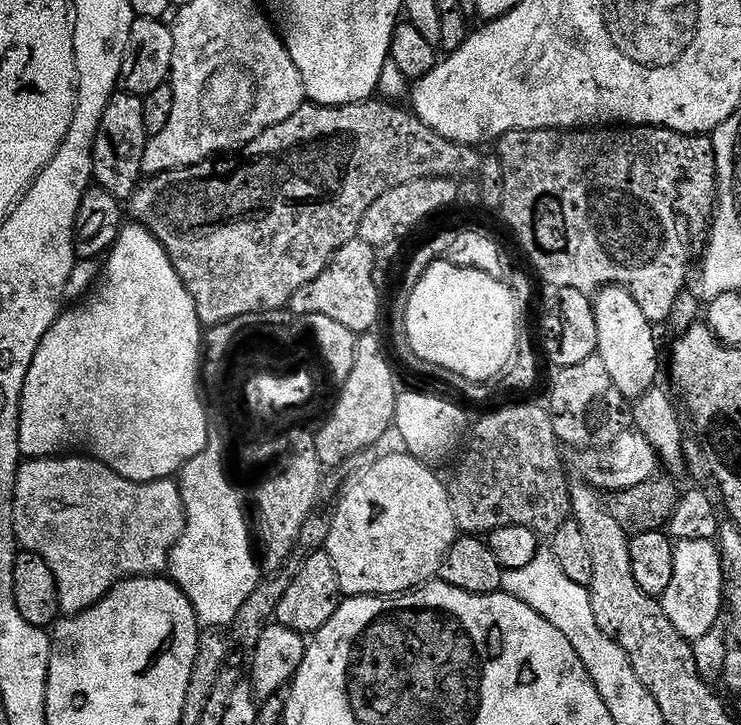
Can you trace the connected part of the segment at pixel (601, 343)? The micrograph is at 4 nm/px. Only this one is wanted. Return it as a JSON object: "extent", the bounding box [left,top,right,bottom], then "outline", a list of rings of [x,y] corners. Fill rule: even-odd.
{"extent":[591,287,657,402],"outline":[[[603,287],[595,293],[596,301],[593,302],[591,311],[595,315],[595,325],[597,328],[596,351],[611,379],[623,389],[628,402],[635,402],[645,391],[652,388],[657,383],[656,380],[656,336],[652,333],[653,321],[642,314],[638,304],[631,294],[622,288]]]}

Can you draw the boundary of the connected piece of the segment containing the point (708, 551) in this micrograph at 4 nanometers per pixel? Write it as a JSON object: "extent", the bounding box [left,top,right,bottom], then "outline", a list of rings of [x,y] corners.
{"extent":[662,539,724,642],"outline":[[[711,539],[681,540],[673,547],[674,568],[670,584],[662,597],[665,616],[673,623],[678,634],[689,642],[709,635],[722,616],[724,597],[724,570],[719,547]]]}

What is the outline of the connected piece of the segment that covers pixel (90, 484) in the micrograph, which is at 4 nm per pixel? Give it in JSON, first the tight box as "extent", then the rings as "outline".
{"extent":[12,454,186,617],"outline":[[[64,454],[59,458],[45,458],[43,460],[25,459],[16,472],[16,485],[12,495],[12,522],[17,545],[25,552],[33,552],[42,558],[46,558],[46,566],[56,579],[58,586],[58,602],[61,613],[65,617],[77,616],[87,608],[94,607],[100,599],[121,580],[129,580],[132,576],[158,576],[168,567],[168,555],[172,553],[172,548],[182,538],[182,530],[186,522],[184,513],[184,503],[180,493],[179,483],[175,479],[155,480],[139,484],[133,480],[122,478],[114,470],[106,467],[101,460],[91,459],[83,454]]]}

